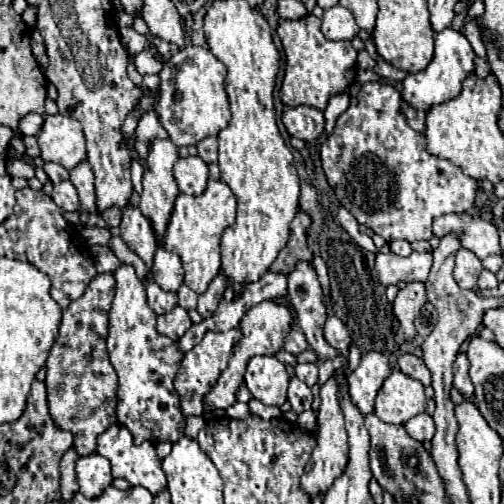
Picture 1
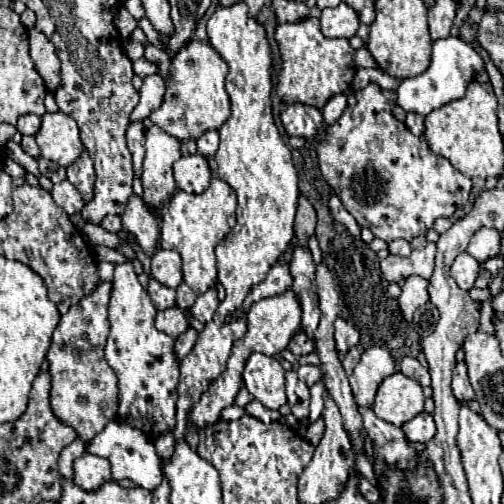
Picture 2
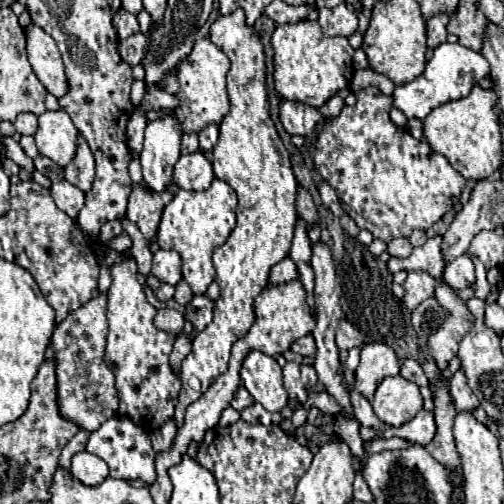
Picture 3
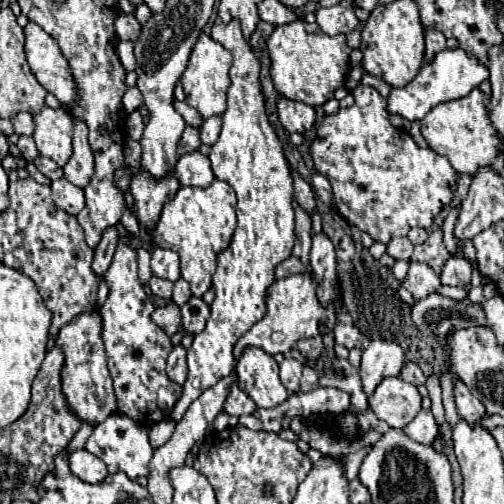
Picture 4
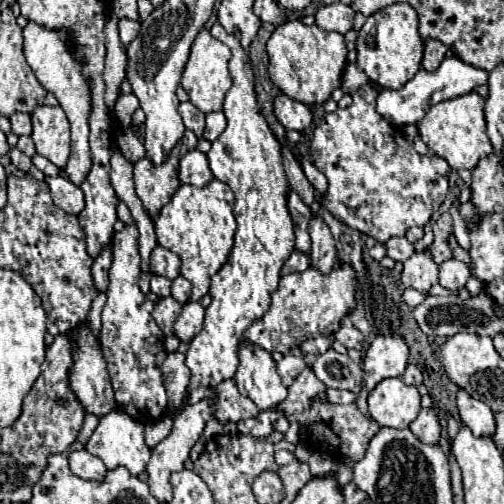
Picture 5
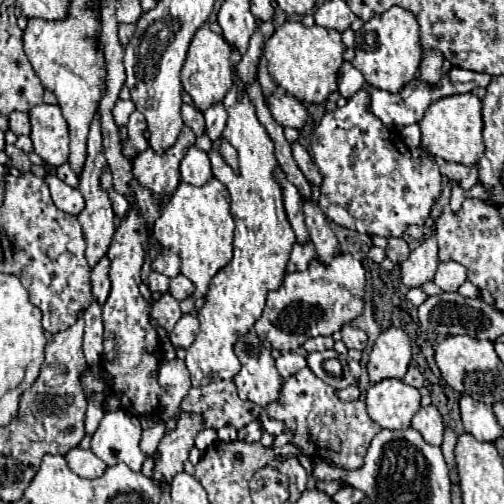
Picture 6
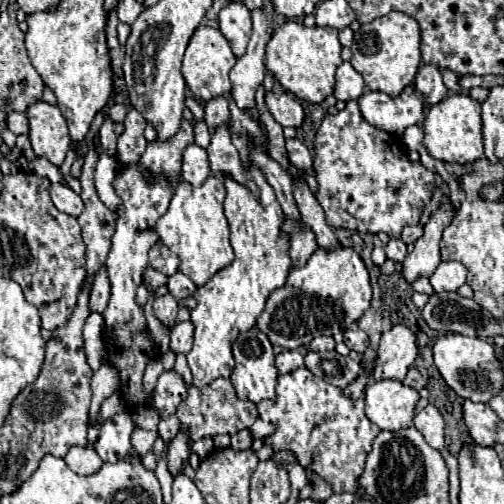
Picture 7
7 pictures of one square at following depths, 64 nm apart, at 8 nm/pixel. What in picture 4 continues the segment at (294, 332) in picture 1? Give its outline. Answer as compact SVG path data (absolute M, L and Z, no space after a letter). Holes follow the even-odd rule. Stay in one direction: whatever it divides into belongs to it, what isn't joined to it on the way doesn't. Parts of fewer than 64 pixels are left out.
M321 336L306 338L306 340L300 340L300 342L298 342L300 354L302 354L304 358L310 358L310 360L318 360L318 356L321 355L323 347Z

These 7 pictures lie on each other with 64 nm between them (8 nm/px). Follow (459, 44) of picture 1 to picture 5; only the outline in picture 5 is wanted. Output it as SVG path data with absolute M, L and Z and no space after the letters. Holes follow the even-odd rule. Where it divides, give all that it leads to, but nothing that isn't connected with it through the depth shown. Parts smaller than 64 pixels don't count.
M446 56L440 66L432 72L428 70L418 70L418 74L404 84L398 90L384 90L378 94L378 112L394 126L402 126L402 124L416 124L424 118L424 114L430 110L430 106L456 98L456 96L464 96L468 92L472 92L476 86L486 84L488 82L488 72L474 68L466 62L462 62L458 56Z

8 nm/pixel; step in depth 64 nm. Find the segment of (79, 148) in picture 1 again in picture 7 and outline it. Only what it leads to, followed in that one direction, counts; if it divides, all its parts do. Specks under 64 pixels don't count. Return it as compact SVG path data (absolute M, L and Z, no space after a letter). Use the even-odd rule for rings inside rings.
M36 102L28 108L30 120L30 142L36 156L50 160L54 166L60 166L66 158L70 136L64 116L58 106Z

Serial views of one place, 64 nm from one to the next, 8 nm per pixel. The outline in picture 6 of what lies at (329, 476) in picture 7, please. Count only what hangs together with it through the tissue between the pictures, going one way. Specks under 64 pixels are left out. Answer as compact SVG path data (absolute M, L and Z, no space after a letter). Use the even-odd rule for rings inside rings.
M306 366L302 368L296 376L290 376L288 380L284 380L282 384L282 394L280 400L276 404L268 404L264 408L264 412L268 414L268 418L276 418L282 420L286 424L288 430L294 432L294 440L292 444L300 448L300 452L304 452L310 458L326 458L330 464L336 464L344 470L352 470L352 468L360 468L368 444L372 442L372 438L380 432L380 426L368 416L366 412L366 404L362 400L354 400L354 402L342 402L336 394L334 388L328 388L328 384L324 384L320 378L316 378L316 374Z

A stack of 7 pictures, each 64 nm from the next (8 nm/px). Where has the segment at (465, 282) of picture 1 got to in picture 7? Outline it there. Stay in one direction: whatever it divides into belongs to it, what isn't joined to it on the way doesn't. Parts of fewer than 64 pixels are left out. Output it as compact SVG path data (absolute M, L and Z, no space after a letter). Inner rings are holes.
M442 262L430 276L430 284L438 294L458 290L464 282L466 282L466 268L460 262Z

